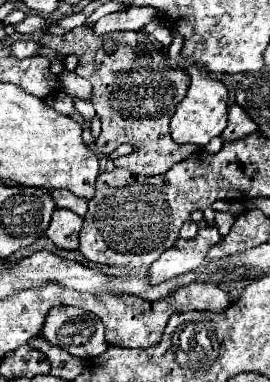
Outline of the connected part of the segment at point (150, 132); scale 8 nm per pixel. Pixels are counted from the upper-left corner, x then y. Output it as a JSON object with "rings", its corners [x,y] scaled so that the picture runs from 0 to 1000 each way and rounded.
{"rings":[[[300,63],[233,94],[167,84],[152,115],[219,141],[278,141],[293,152],[278,188],[337,215],[337,267],[381,325],[374,356],[352,372],[359,393],[374,403],[411,403],[441,377],[470,372],[493,382],[493,403],[426,419],[433,440],[485,445],[493,455],[581,461],[737,398],[722,382],[656,377],[626,346],[626,314],[648,277],[678,262],[700,230],[700,194],[633,178],[589,126],[559,131],[559,110],[522,79],[352,94],[352,79],[330,63]]]}

